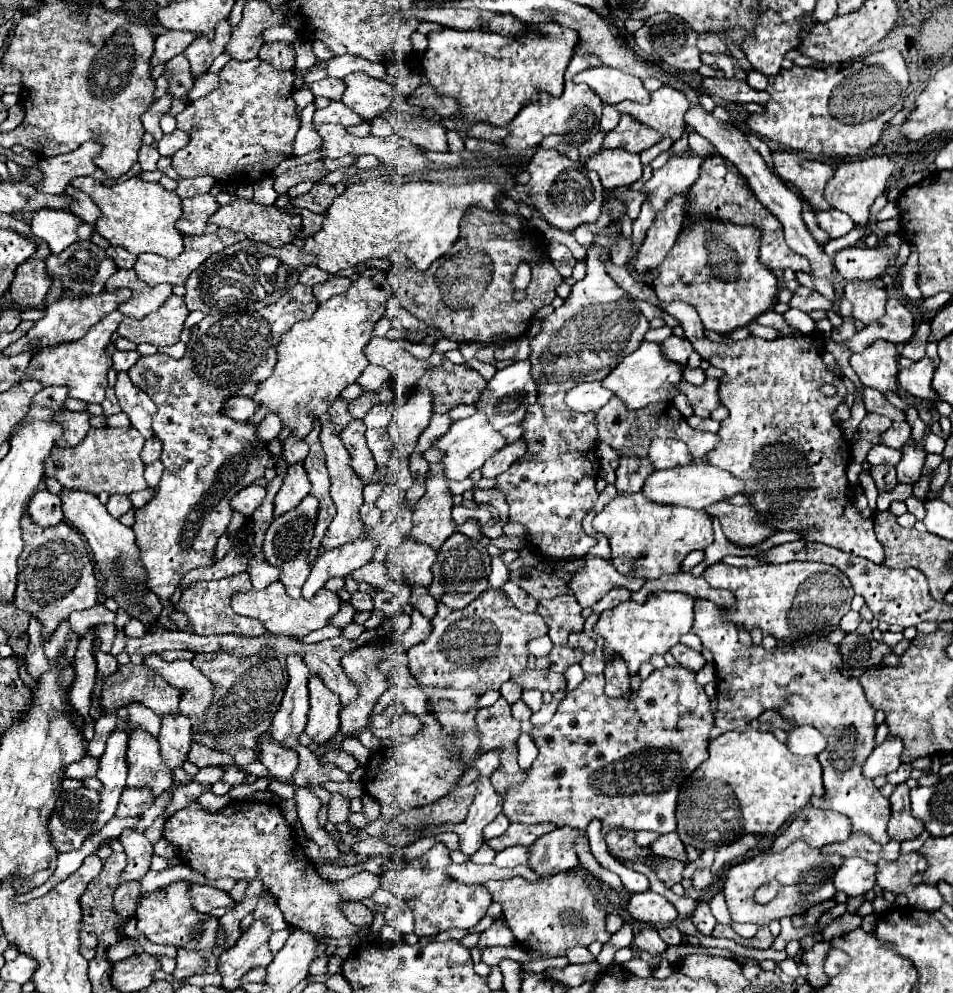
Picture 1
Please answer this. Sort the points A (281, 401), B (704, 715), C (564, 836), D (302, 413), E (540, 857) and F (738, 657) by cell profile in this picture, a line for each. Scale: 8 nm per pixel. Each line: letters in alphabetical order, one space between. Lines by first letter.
A D
B
C E
F

